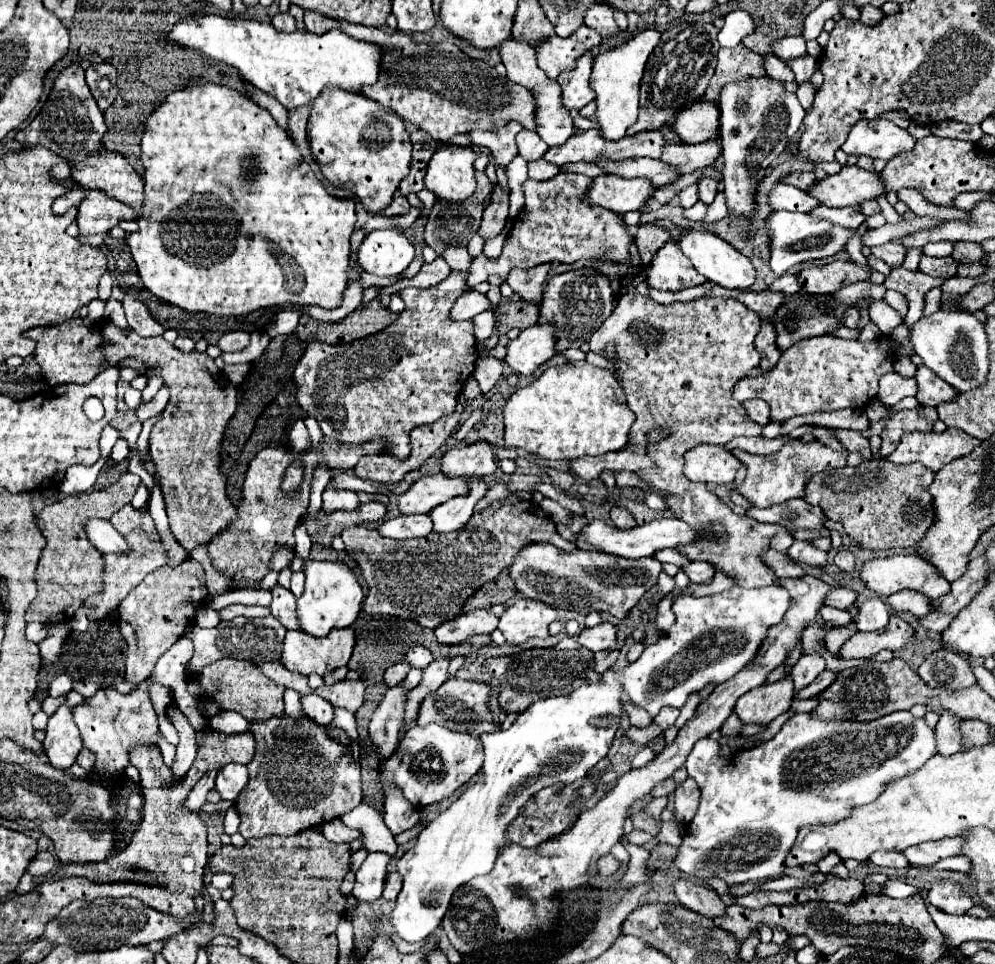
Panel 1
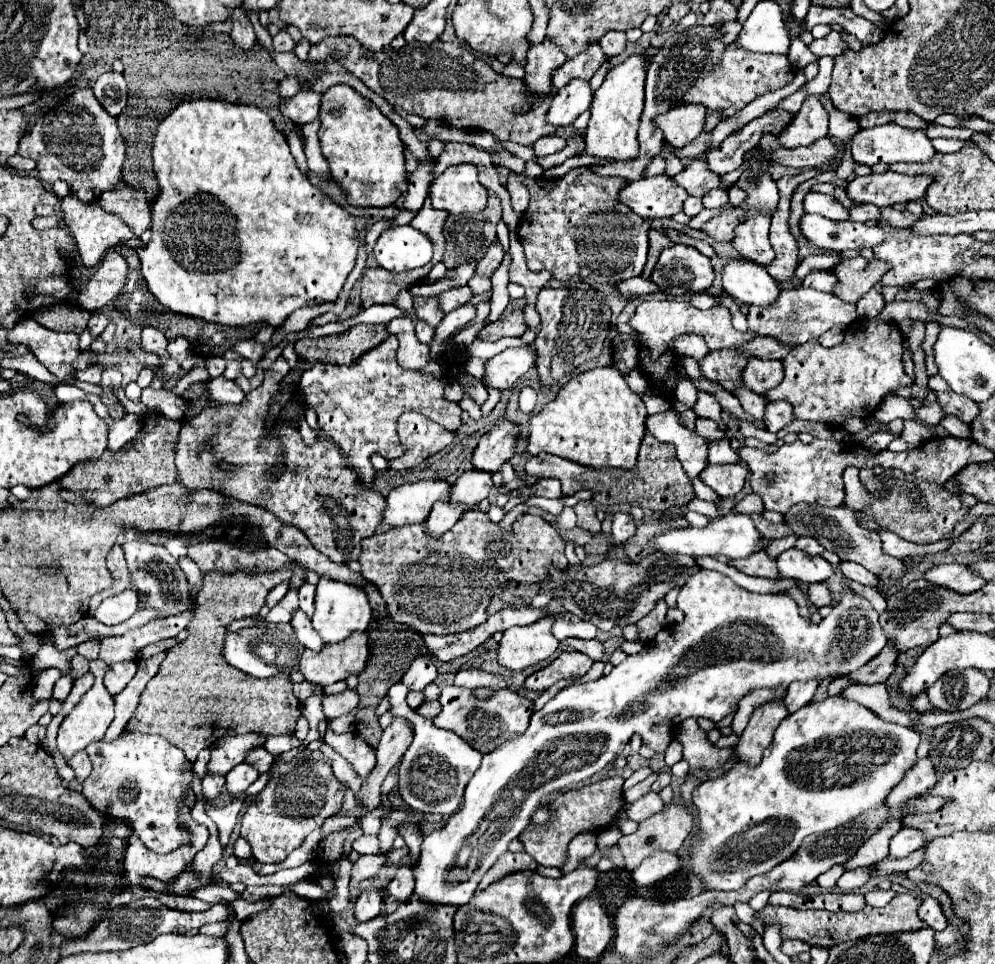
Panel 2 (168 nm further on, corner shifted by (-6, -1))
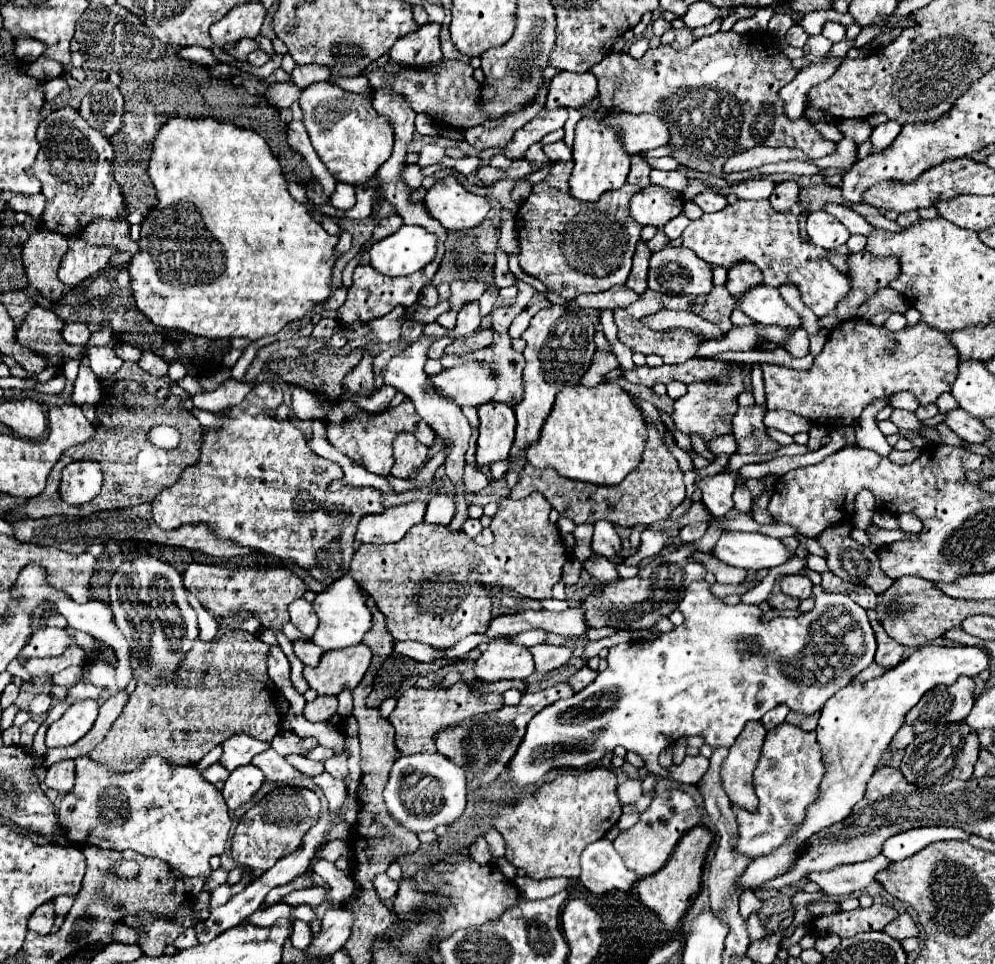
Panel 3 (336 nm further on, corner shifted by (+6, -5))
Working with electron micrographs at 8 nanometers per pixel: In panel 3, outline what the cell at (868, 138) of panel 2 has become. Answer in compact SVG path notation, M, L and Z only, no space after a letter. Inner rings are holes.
M891 120L877 126L871 134L871 140L873 140L873 150L871 152L881 152L881 150L889 148L889 144L899 136L899 132L901 132L901 124L891 122Z

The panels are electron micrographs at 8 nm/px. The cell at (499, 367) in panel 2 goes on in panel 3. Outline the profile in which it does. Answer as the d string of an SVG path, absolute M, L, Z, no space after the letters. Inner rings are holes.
M459 364L429 376L429 388L451 398L457 406L481 406L497 392L491 364Z

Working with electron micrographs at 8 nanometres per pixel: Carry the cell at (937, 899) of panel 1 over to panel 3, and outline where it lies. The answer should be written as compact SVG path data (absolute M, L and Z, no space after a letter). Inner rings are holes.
M899 914L889 926L883 928L883 932L889 934L891 938L895 938L895 940L903 940L903 938L909 938L909 936L917 936L919 930L917 930L917 926L915 926L915 922L911 920L909 914Z

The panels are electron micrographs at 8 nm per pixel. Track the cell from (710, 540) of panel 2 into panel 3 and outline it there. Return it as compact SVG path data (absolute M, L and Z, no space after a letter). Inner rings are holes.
M725 532L711 554L729 566L745 570L775 568L795 556L781 540L761 532Z

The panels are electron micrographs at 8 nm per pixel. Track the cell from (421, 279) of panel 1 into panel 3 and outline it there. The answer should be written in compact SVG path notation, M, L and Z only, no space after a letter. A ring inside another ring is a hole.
M573 162L555 163L550 174L534 185L527 200L519 206L519 264L525 274L541 280L547 290L573 300L579 294L603 292L625 284L631 272L631 258L641 238L641 224L629 218L629 200L641 188L625 184L617 192L605 192L597 204L585 204L569 196L567 180ZM557 220L557 232L555 232Z

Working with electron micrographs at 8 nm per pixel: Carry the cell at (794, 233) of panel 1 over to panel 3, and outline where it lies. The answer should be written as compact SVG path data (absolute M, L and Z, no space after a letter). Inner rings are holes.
M815 210L807 218L807 236L813 244L825 248L825 250L835 250L837 246L845 244L849 240L849 230L833 218L825 210Z

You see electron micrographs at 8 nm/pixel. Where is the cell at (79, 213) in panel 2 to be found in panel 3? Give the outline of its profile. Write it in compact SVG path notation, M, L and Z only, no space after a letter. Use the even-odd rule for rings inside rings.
M77 236L77 240L69 240L69 252L61 262L59 268L59 280L75 288L85 278L101 272L113 254L113 248L97 248L85 242L83 236Z

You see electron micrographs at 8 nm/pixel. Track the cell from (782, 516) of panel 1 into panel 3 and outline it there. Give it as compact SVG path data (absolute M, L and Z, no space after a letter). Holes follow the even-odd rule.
M835 524L833 528L827 528L827 530L817 538L817 542L827 550L827 564L829 564L829 568L831 568L831 572L837 574L839 578L847 580L847 582L853 582L853 584L859 584L859 586L867 586L867 588L875 590L877 594L883 594L883 592L893 584L893 580L889 580L889 576L885 576L885 574L881 572L877 554L875 554L871 548L859 546L859 544L849 536L849 530L851 530L849 524Z

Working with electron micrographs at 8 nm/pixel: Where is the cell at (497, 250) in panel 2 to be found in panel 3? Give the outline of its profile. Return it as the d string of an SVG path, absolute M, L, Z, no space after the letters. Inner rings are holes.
M469 280L469 282L453 282L451 284L451 296L449 296L449 308L459 312L465 304L473 302L473 300L479 300L481 294L485 292L485 286L477 280Z

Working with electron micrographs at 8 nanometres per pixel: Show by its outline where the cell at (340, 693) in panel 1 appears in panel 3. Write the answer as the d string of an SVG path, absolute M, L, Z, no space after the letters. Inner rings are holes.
M317 696L313 702L307 702L303 716L309 722L327 722L335 712L337 712L335 696Z

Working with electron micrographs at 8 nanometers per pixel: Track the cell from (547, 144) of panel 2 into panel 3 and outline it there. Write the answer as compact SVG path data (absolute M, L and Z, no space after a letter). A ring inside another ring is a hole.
M559 140L555 144L547 144L547 146L543 146L543 150L553 162L569 162L571 160L571 148L563 140Z

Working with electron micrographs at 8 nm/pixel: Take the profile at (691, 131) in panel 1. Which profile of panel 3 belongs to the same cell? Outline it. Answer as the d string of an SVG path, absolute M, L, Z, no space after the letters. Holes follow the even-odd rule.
M609 114L603 120L605 126L621 132L623 148L629 156L665 146L669 142L669 130L663 120L653 114Z

